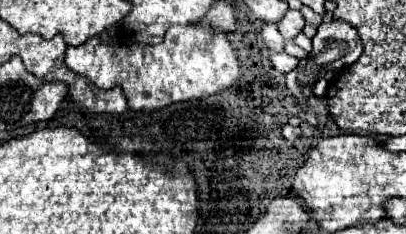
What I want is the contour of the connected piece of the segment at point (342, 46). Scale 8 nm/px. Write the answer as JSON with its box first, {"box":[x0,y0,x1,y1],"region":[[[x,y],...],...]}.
{"box":[287,21,361,111],"region":[[[331,21],[331,23],[321,23],[319,29],[317,29],[317,35],[313,37],[313,51],[299,61],[299,65],[287,73],[287,89],[291,91],[293,95],[293,101],[295,105],[299,105],[303,111],[307,109],[307,101],[313,97],[313,87],[315,83],[327,75],[329,71],[341,71],[345,69],[347,65],[355,63],[361,55],[361,39],[359,39],[359,33],[355,27],[351,27],[349,23],[343,23],[343,21]]]}

